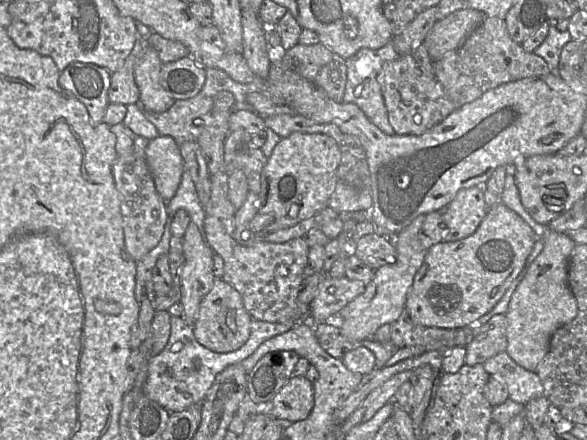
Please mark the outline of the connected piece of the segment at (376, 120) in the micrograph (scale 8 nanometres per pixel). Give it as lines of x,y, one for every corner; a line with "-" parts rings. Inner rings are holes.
390,41
379,49
361,48
353,56
346,59
347,83
344,101
355,103
378,128
389,135
394,135
396,132
389,121
388,110
378,81
378,75
385,62
392,61
398,56
399,54
394,48
393,41

